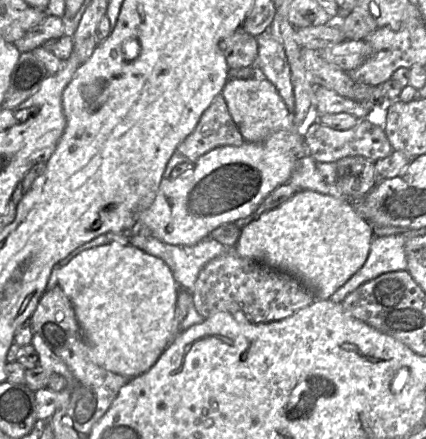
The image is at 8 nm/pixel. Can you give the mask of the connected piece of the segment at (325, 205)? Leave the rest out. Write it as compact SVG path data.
M299 189L289 200L258 217L253 215L235 222L242 225L235 246L240 257L293 275L313 293L315 299L320 300L329 299L363 266L374 238L371 224L356 212L349 199L306 189Z

